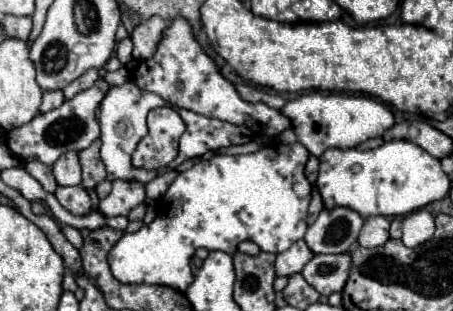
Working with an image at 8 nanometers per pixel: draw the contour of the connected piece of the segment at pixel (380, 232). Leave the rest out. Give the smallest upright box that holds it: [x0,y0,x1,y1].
[360,216,390,248]

